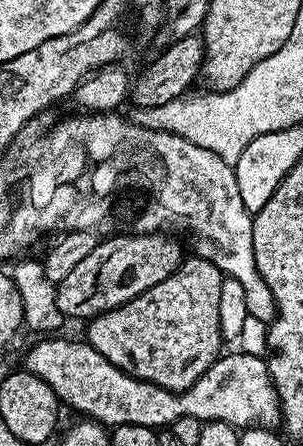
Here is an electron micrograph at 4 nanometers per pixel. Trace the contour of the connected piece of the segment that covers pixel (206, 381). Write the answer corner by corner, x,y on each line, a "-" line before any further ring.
41,337
38,343
25,355
24,370
31,372
39,381
47,381
51,389
55,389
58,400
77,411
82,411
82,416
96,421
106,428
122,427
123,425
139,425
140,427
152,427
154,429
169,429
179,417
195,417
201,420
202,424
230,423
232,427
244,429
247,427
267,427
277,429
282,426
281,402
277,396
275,385
271,381
268,362
262,356
248,355
246,351
234,350
234,355
222,354
185,391
168,391
154,383
148,383
137,379
134,375
127,374
123,369
111,365
107,357
89,344
88,341
81,343
77,339
55,339
59,337

